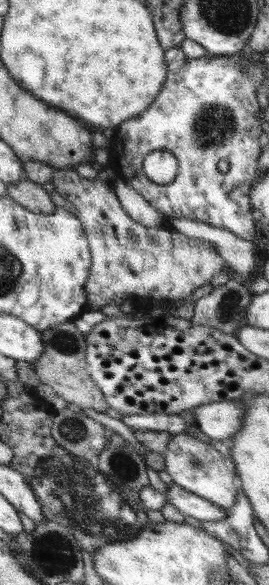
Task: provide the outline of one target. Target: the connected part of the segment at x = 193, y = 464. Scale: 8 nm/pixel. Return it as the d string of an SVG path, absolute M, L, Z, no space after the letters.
M186 433L172 434L170 442L163 453L166 471L174 484L187 492L199 495L222 511L228 511L237 500L239 488L237 479L228 462L209 443L200 441Z

